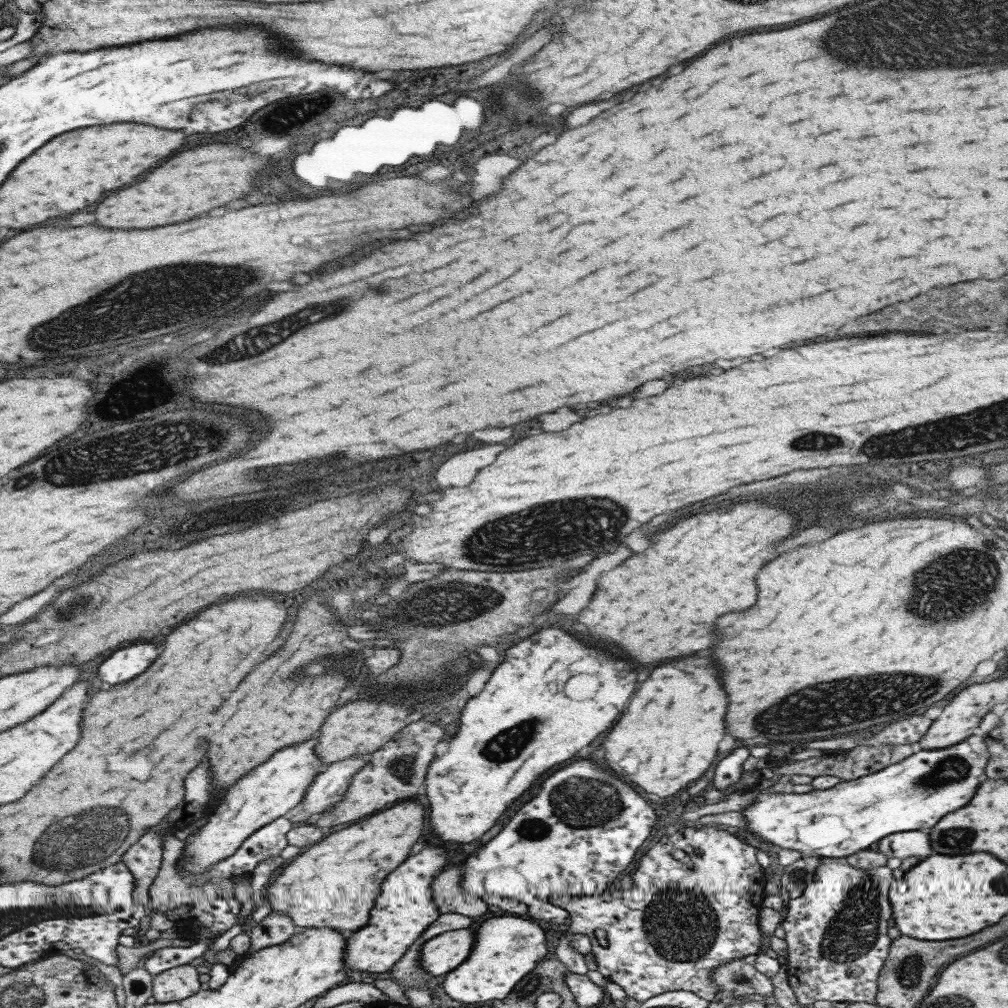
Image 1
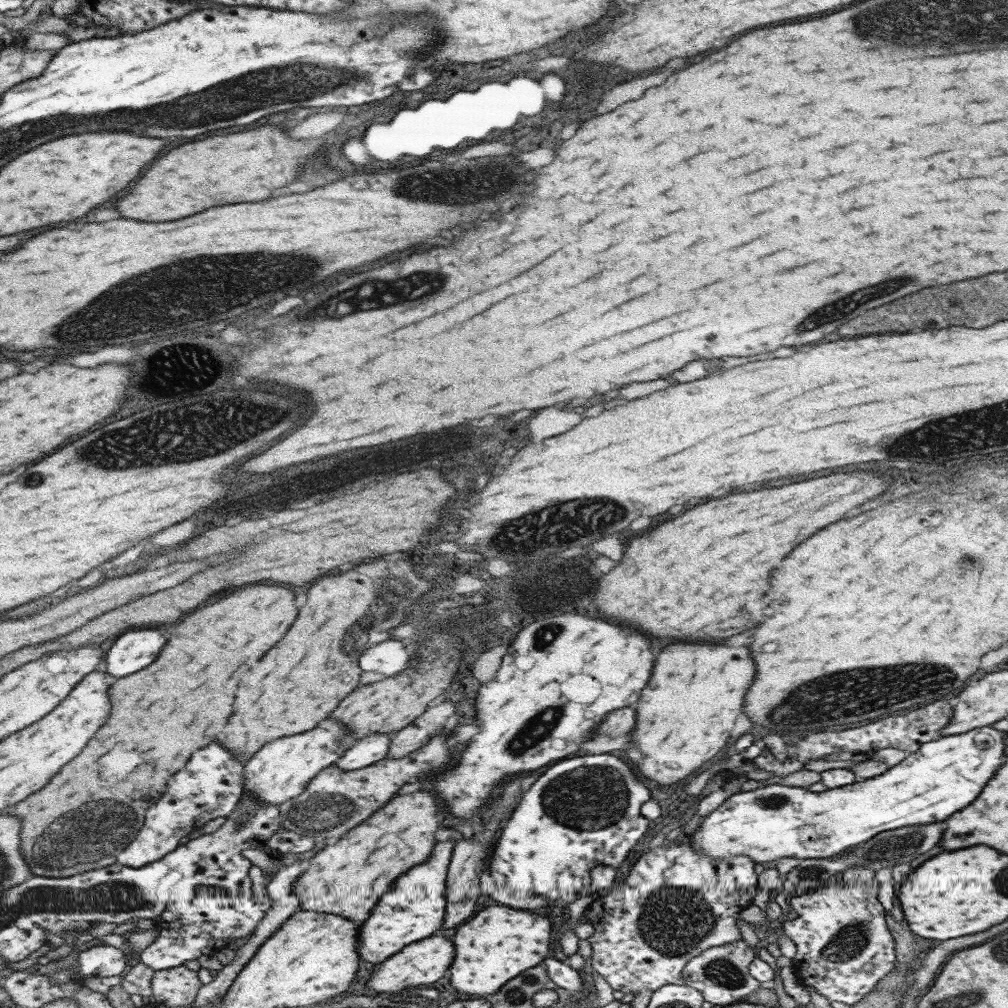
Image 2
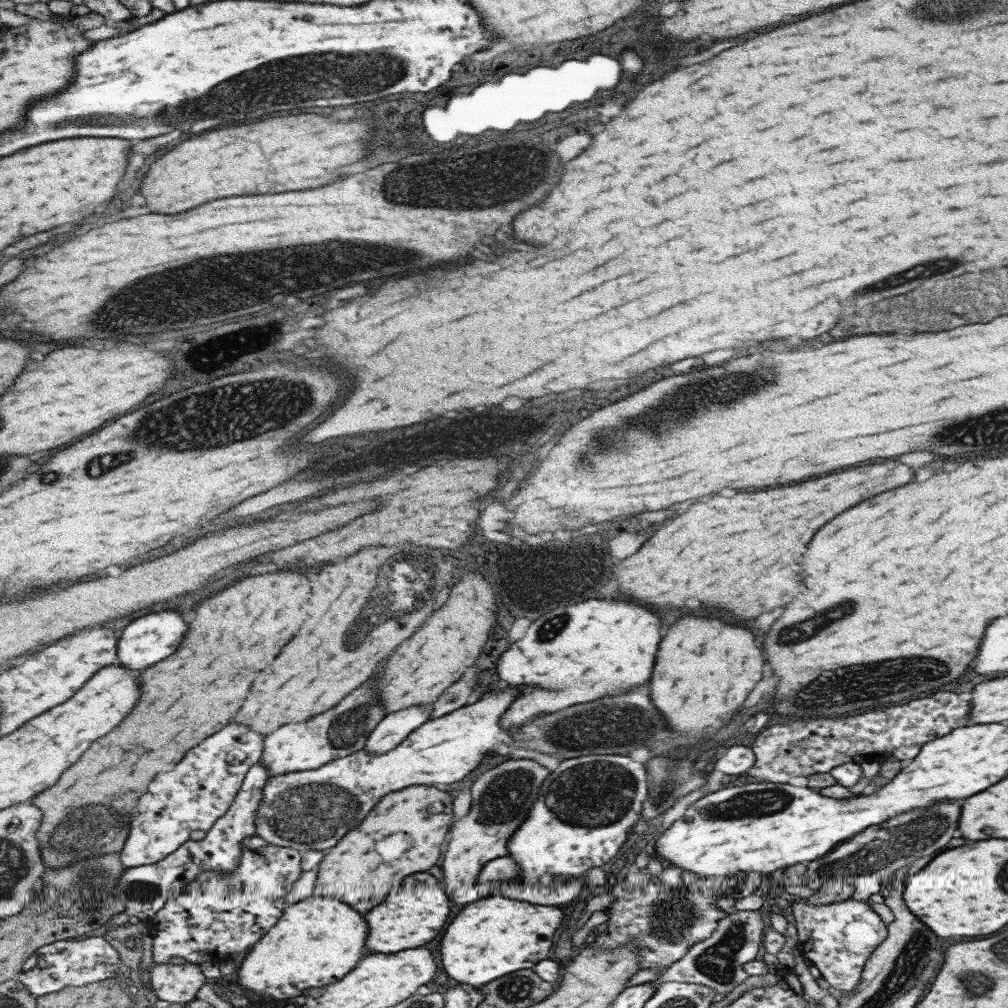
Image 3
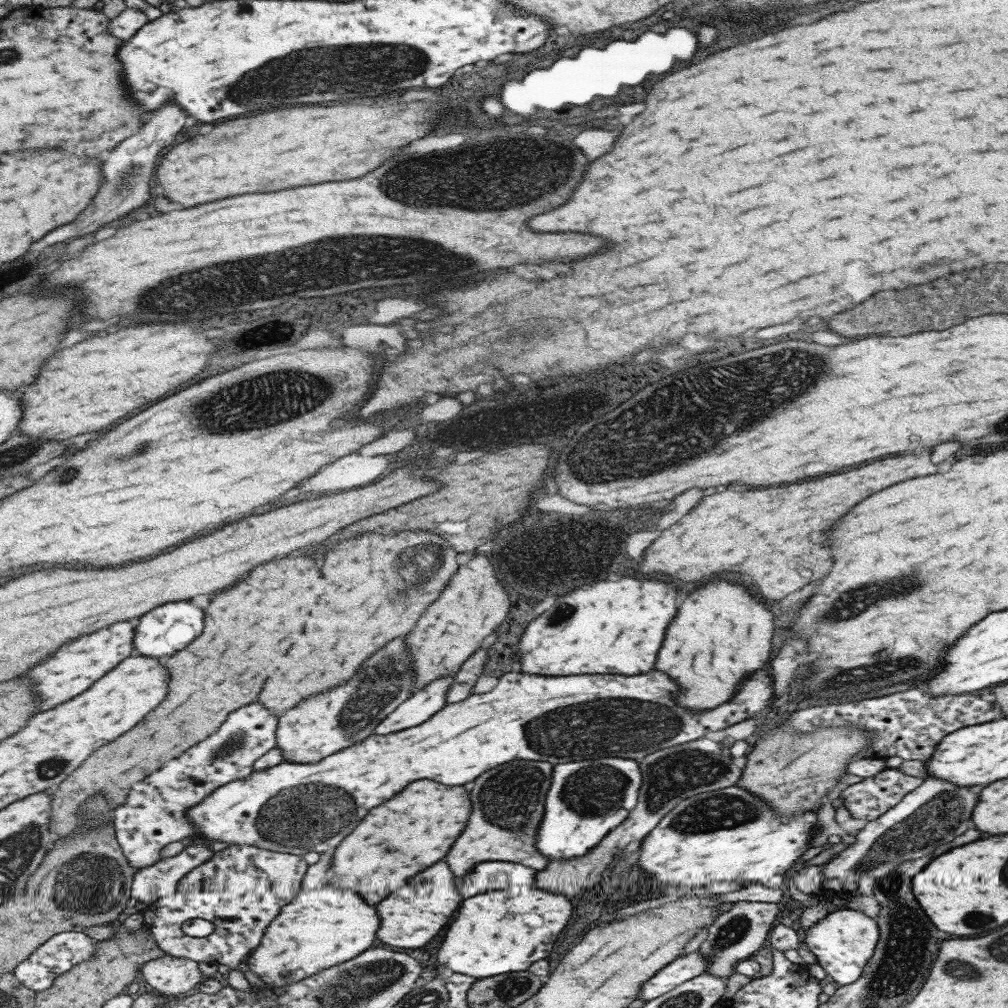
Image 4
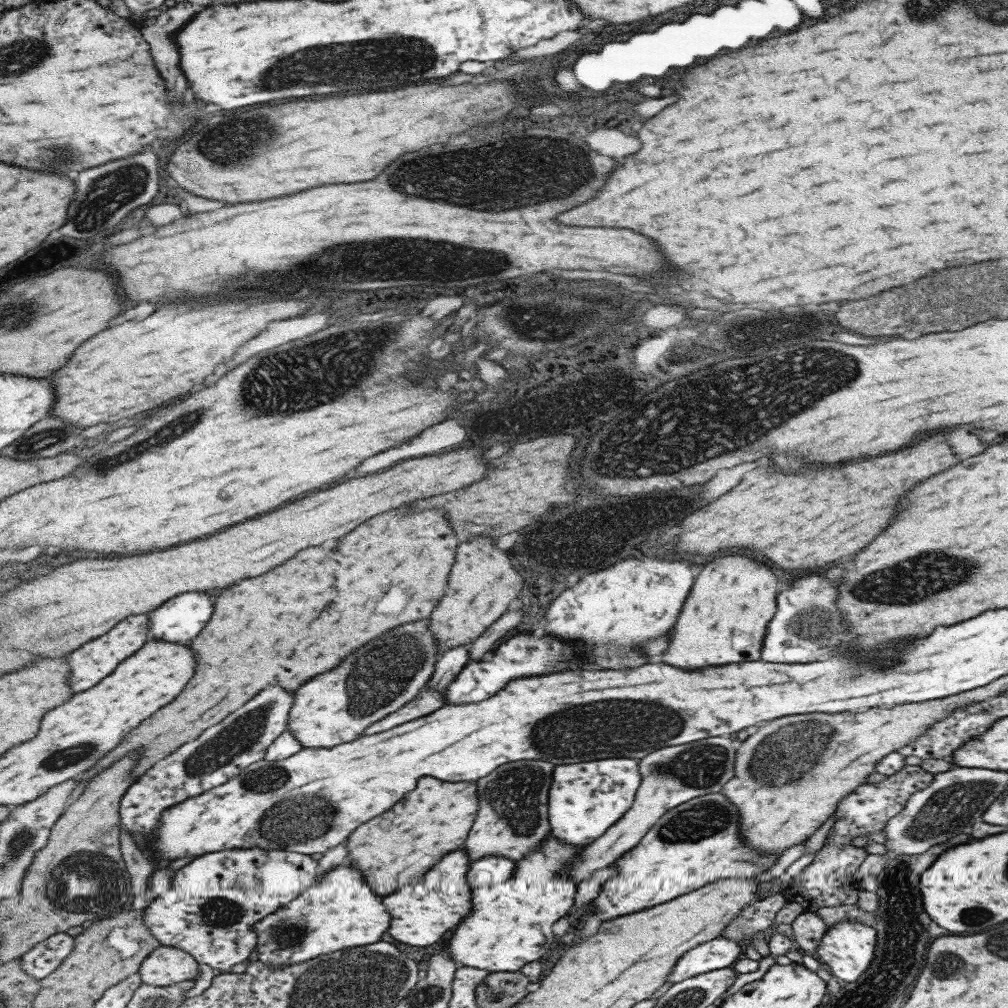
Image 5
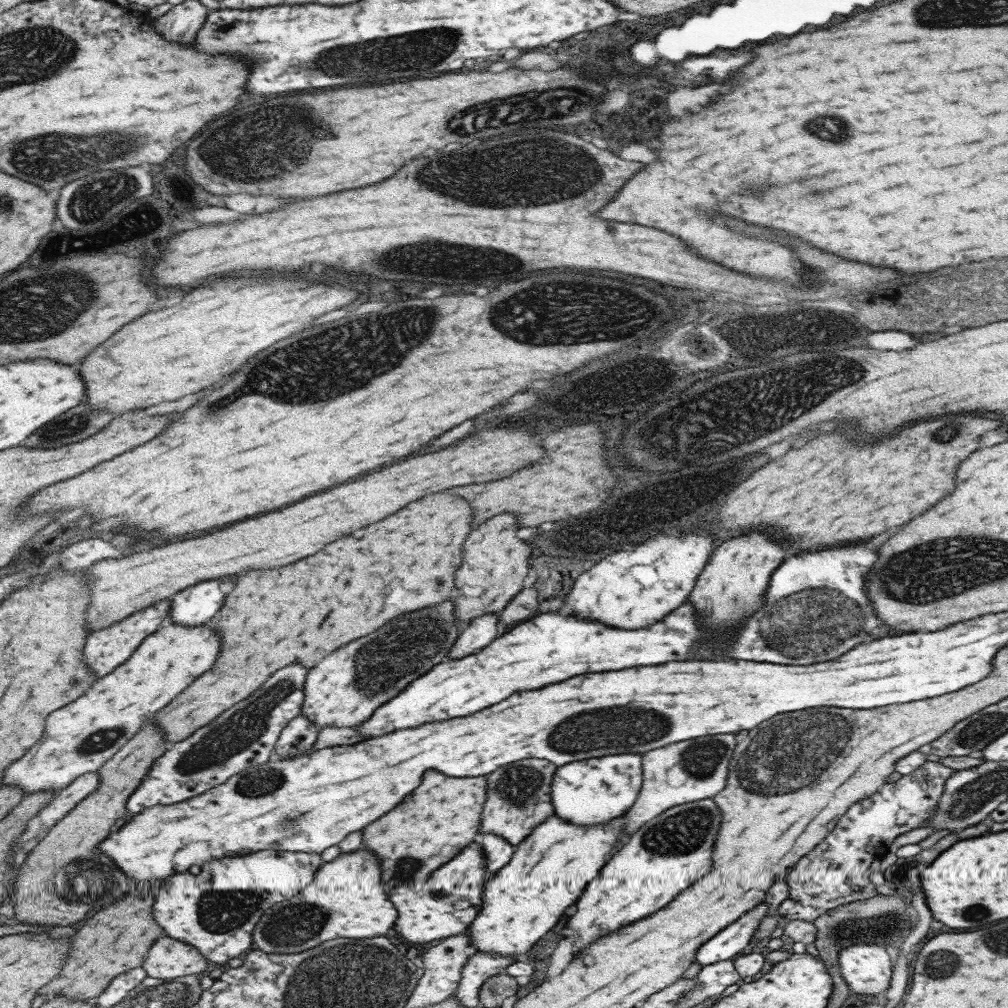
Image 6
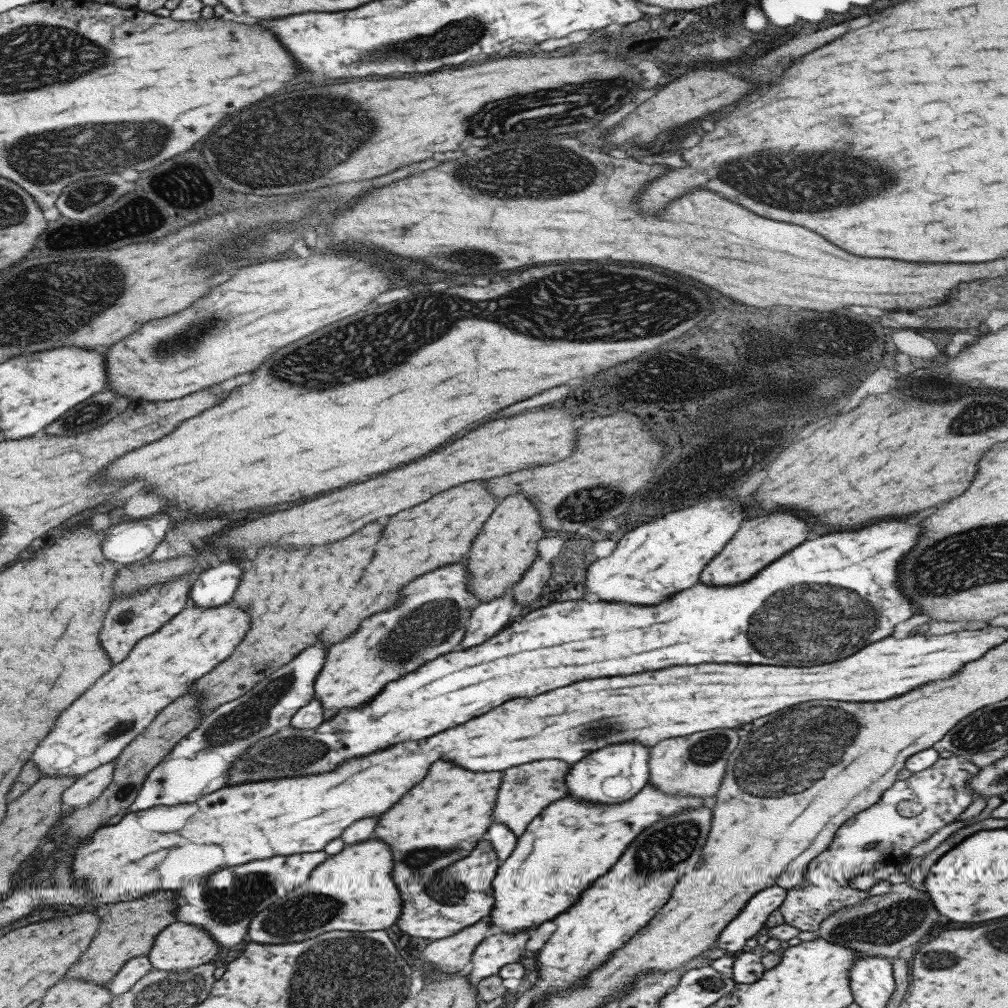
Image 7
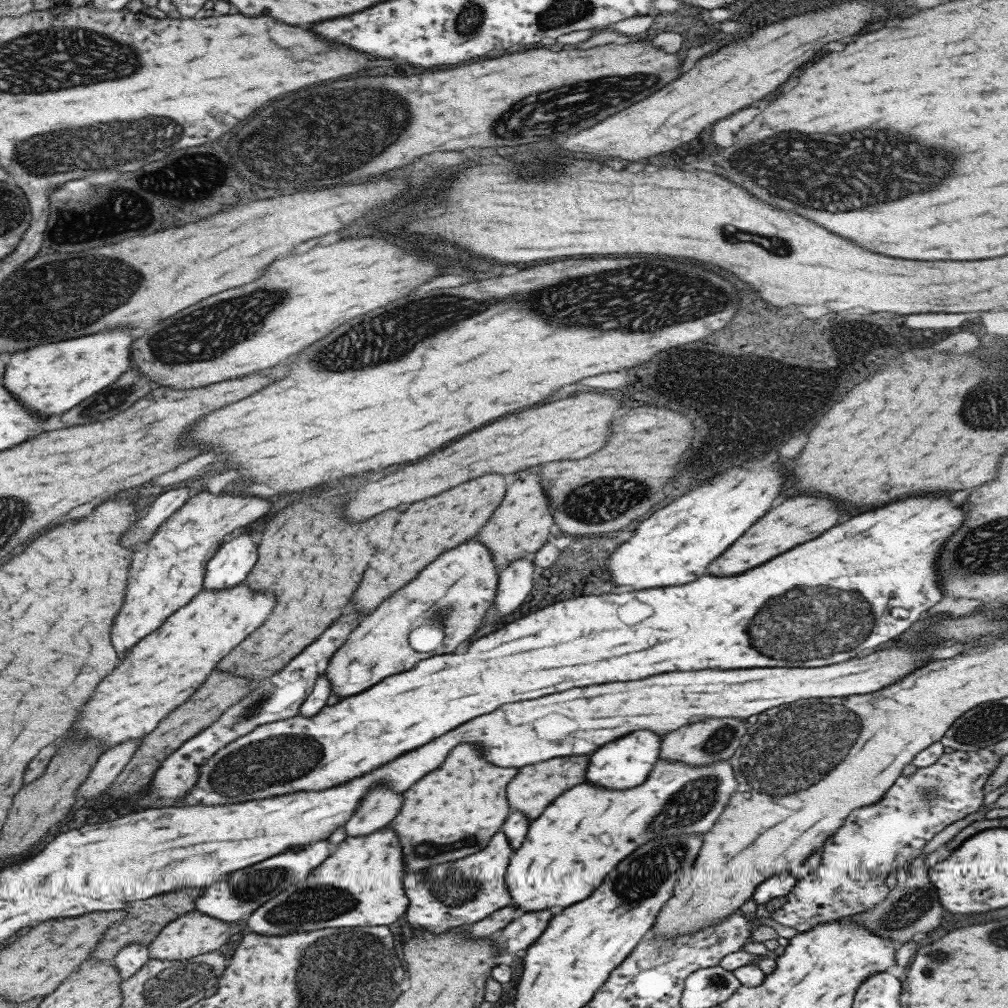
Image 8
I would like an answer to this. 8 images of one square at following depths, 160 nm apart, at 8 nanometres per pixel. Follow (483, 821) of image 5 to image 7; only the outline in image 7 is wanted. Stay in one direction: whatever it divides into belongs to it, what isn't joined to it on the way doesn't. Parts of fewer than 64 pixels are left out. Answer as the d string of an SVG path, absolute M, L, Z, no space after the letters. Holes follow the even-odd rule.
M543 760L543 762L531 762L525 766L503 770L501 792L497 792L491 820L501 822L513 832L516 838L519 838L532 818L535 818L553 800L559 800L565 796L563 778L565 778L569 766L571 764L565 764L559 760Z

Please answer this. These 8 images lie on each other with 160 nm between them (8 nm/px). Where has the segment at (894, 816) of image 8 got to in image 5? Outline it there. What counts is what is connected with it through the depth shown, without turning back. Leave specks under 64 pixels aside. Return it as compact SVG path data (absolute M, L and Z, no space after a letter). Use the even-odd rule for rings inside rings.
M904 765L904 768L887 779L877 783L863 783L845 795L837 804L833 826L828 830L823 847L797 876L797 884L791 882L793 892L787 887L781 890L786 902L797 902L804 912L815 912L824 906L855 905L858 899L859 882L853 874L862 863L865 852L849 842L857 836L872 832L880 833L885 823L903 810L908 796L932 783L934 774L923 770L919 765Z

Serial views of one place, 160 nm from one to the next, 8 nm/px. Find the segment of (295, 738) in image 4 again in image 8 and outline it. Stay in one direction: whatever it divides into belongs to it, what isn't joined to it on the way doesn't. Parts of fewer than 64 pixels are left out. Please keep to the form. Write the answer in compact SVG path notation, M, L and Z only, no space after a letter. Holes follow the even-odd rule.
M476 538L435 557L435 561L422 568L407 586L393 592L371 614L367 614L349 634L345 644L331 655L324 670L331 692L341 698L353 696L391 674L413 668L413 664L427 658L427 654L453 652L457 644L467 640L475 628L479 628L487 608L494 602L498 571L491 560L489 549ZM427 625L439 626L439 630L443 631L443 646L433 652L417 653L407 643L407 634Z

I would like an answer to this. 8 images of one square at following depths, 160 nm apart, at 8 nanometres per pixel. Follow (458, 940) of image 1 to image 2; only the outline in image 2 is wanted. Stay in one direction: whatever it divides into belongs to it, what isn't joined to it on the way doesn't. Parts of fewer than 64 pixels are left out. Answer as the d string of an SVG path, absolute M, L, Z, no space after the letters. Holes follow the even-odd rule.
M431 936L421 942L409 944L403 948L403 952L387 957L385 961L373 965L372 974L365 982L365 988L368 988L371 995L380 994L410 994L414 988L427 987L436 980L439 980L449 968L453 960L453 944L447 938L441 936Z

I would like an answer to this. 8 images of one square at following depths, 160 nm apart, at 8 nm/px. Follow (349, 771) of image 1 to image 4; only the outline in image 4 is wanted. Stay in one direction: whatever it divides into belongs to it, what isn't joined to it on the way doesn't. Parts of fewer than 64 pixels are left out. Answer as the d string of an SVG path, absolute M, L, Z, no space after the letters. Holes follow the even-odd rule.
M445 675L428 682L411 694L401 705L394 708L375 726L375 735L389 734L407 726L415 726L433 716L445 704L445 694L452 683L452 676Z

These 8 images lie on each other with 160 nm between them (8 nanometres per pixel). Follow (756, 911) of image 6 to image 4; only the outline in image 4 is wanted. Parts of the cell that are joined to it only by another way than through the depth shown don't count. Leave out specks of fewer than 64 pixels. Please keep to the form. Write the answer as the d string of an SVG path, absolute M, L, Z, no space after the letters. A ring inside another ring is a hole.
M696 949L682 957L675 957L667 966L659 969L638 992L637 1000L651 1000L669 992L682 982L695 978L706 970L708 960Z

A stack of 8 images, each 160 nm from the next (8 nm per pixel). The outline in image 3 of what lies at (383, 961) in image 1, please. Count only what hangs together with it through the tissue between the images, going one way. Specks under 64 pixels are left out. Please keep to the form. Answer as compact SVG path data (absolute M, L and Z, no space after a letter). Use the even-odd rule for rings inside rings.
M413 874L413 884L409 884L409 878L405 876L401 880L397 894L389 892L379 906L373 906L367 912L367 916L363 916L369 930L365 938L365 948L369 948L371 952L383 952L383 954L417 948L429 942L443 928L447 914L449 914L447 898L431 876Z

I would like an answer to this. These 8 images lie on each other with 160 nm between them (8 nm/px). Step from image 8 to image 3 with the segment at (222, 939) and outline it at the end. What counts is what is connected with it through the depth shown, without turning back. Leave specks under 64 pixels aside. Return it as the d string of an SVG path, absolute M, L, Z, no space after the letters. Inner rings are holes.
M193 963L154 964L149 969L150 986L159 1000L188 1003L205 982L199 967Z

